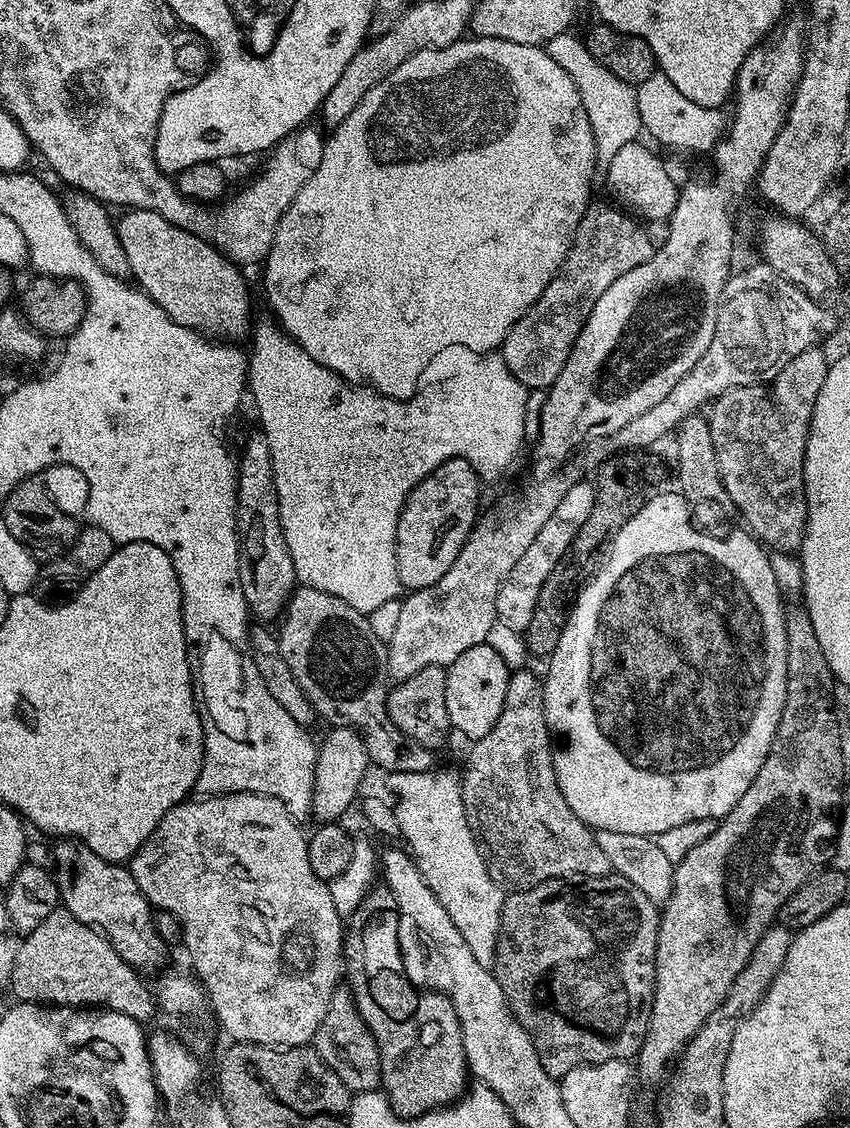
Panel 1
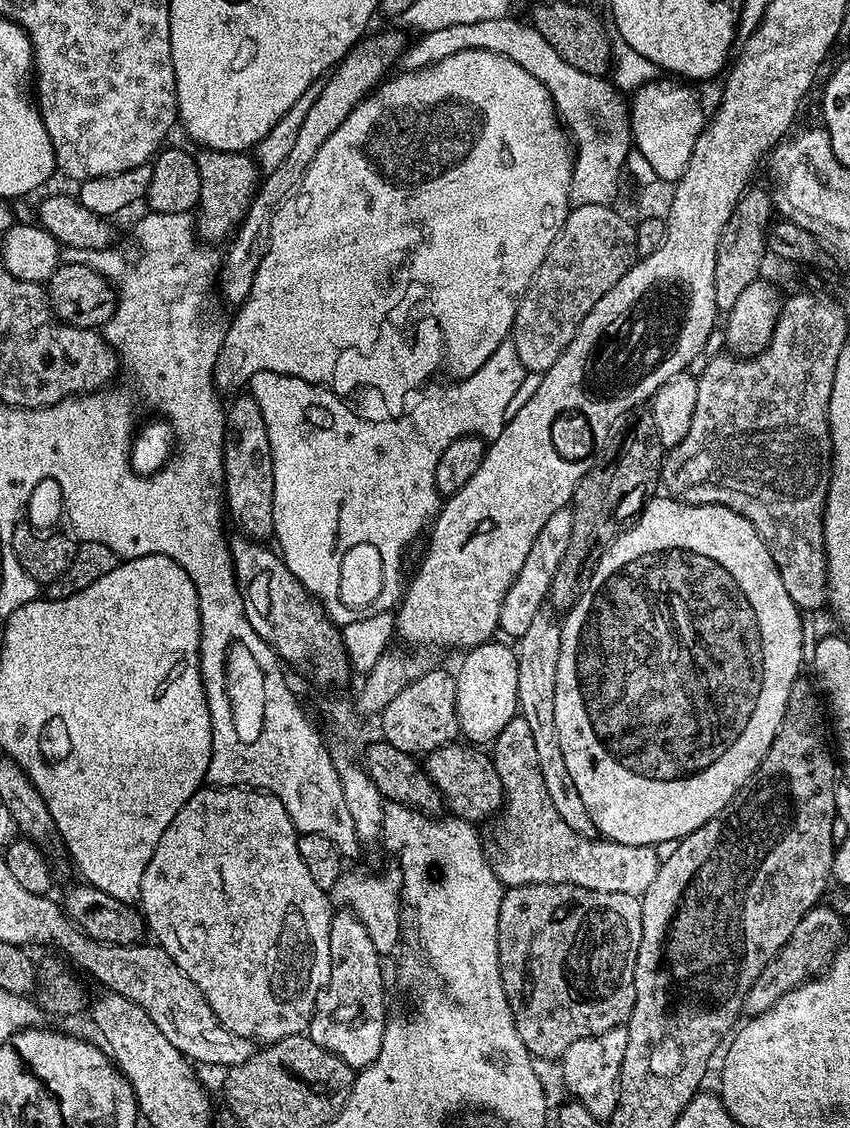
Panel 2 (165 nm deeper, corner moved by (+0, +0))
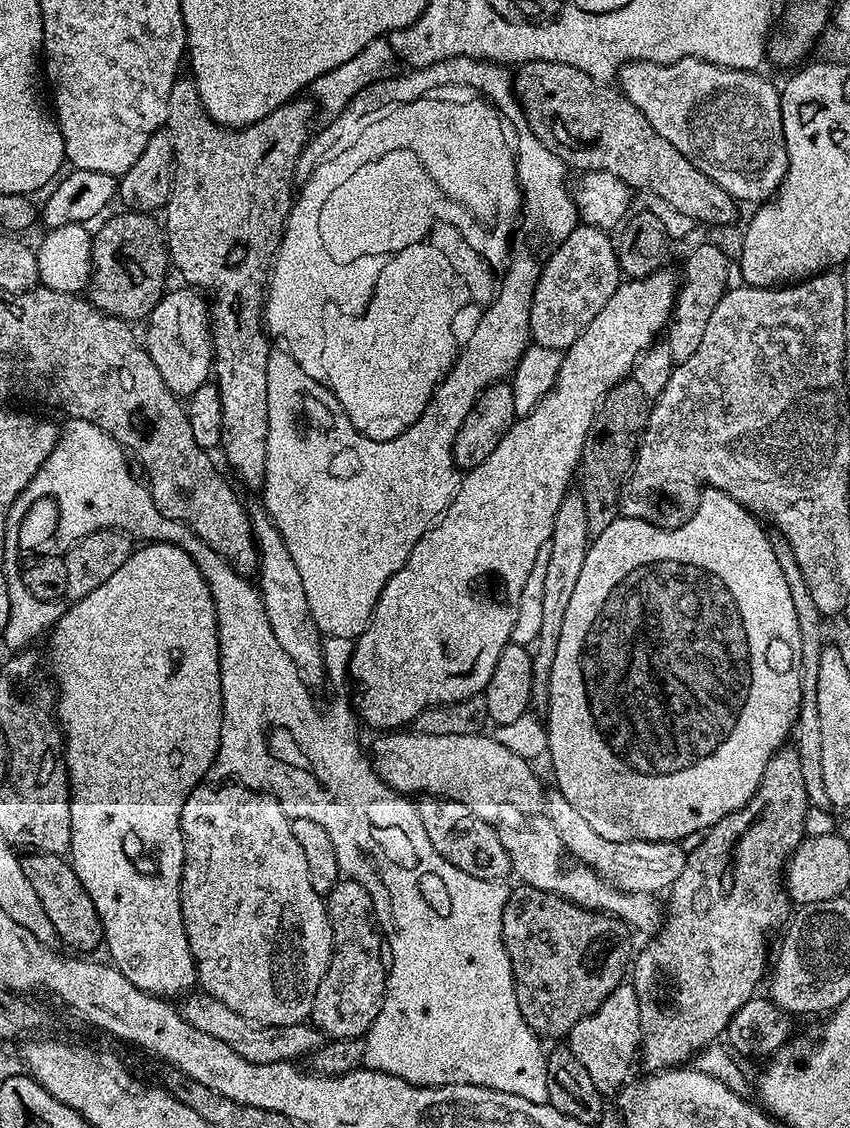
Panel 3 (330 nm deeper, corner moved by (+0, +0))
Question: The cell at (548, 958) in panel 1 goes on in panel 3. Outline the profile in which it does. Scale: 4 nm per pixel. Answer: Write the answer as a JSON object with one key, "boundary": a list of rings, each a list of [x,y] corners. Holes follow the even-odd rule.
{"boundary":[[[529,884],[513,887],[502,910],[502,942],[510,958],[518,1010],[522,1010],[522,1018],[528,1023],[530,1030],[541,1038],[564,1038],[577,1022],[602,1006],[605,998],[625,983],[629,975],[634,947],[632,948],[632,940],[628,935],[628,925],[616,916],[580,908],[556,892],[538,890]]]}

